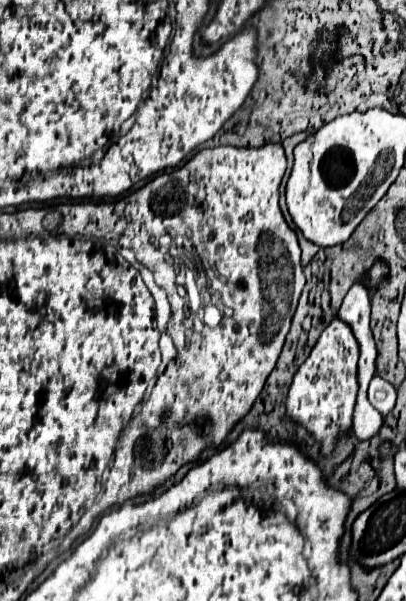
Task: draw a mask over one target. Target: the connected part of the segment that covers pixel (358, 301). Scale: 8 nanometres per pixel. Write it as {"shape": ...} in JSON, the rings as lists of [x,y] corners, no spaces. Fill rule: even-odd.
{"shape":[[[355,282],[343,304],[339,310],[339,318],[347,324],[351,324],[353,334],[359,342],[361,348],[361,360],[375,360],[377,358],[377,346],[375,346],[375,338],[369,326],[369,312],[371,312],[371,304],[369,304],[369,292],[361,282]]]}

